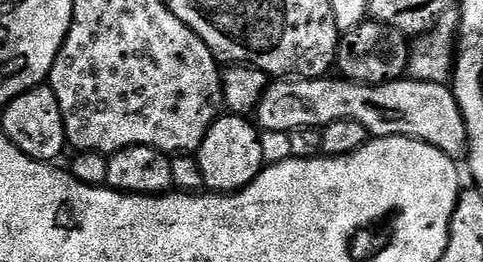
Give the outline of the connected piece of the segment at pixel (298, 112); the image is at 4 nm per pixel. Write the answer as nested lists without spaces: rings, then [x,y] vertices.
[[[279,77],[268,82],[259,102],[257,123],[264,132],[296,133],[302,127],[328,127],[333,121],[356,119],[372,136],[408,135],[441,149],[450,159],[462,160],[467,153],[465,117],[447,83],[430,83],[400,77],[381,84],[354,83],[342,77]]]

